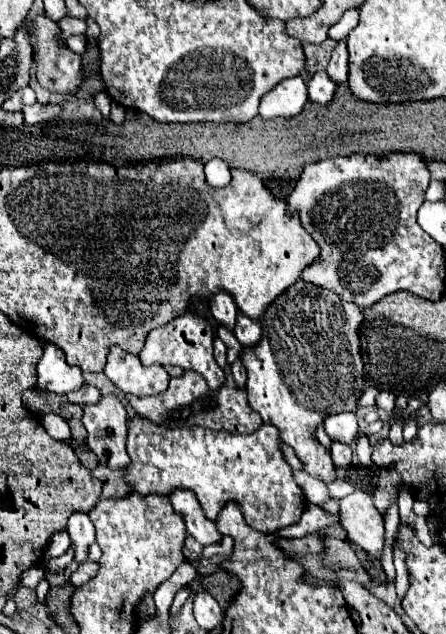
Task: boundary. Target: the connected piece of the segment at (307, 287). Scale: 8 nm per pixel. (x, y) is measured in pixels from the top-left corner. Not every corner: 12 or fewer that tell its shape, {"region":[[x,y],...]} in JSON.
{"region":[[298,280],[242,350],[248,404],[310,476],[366,384],[362,310]]}

